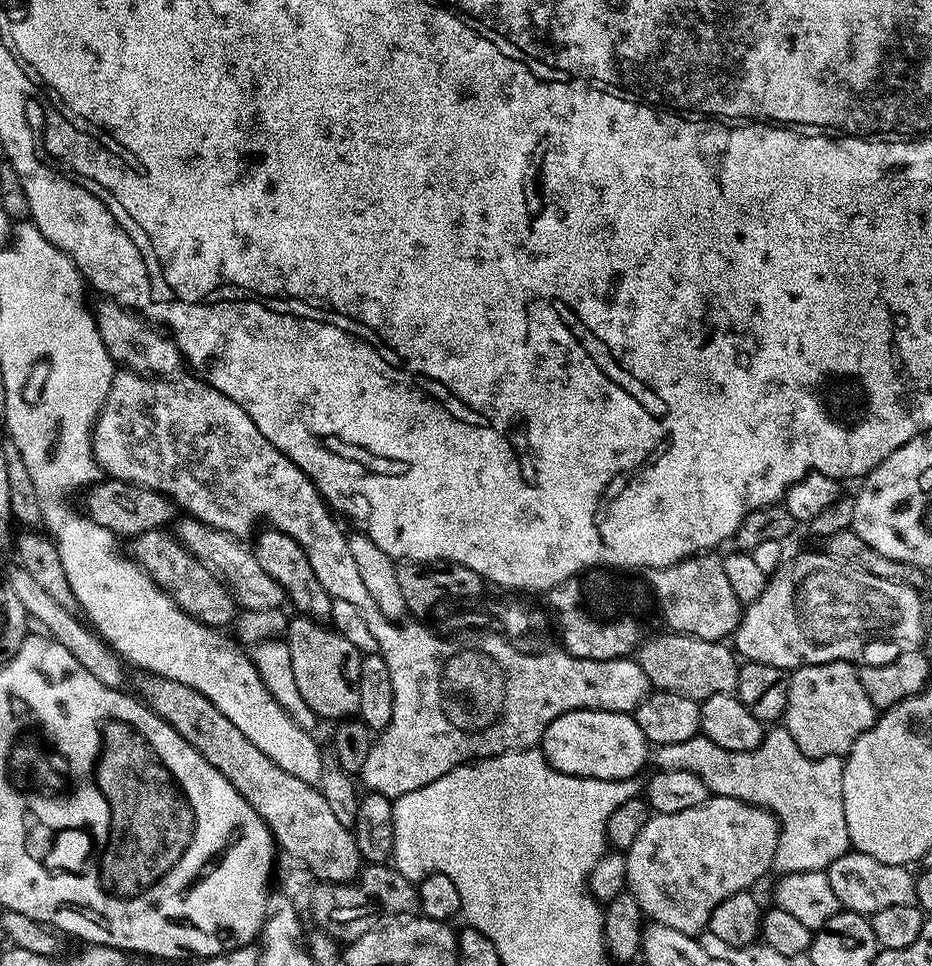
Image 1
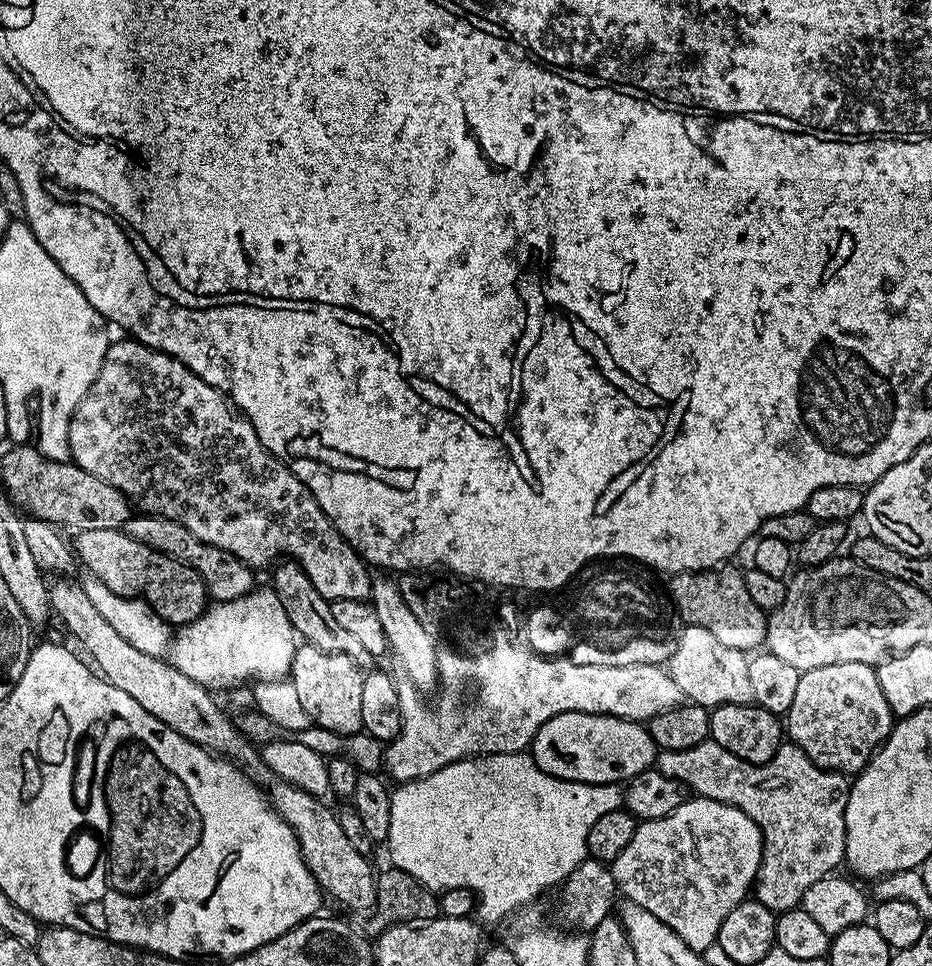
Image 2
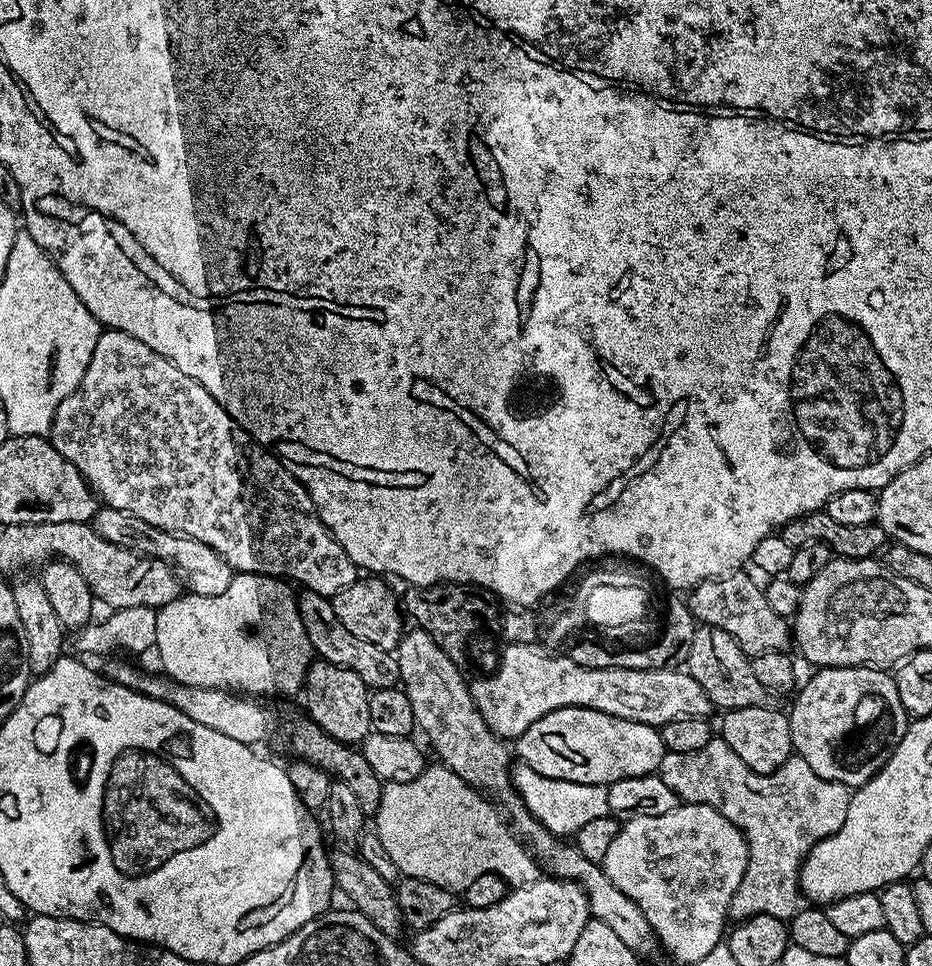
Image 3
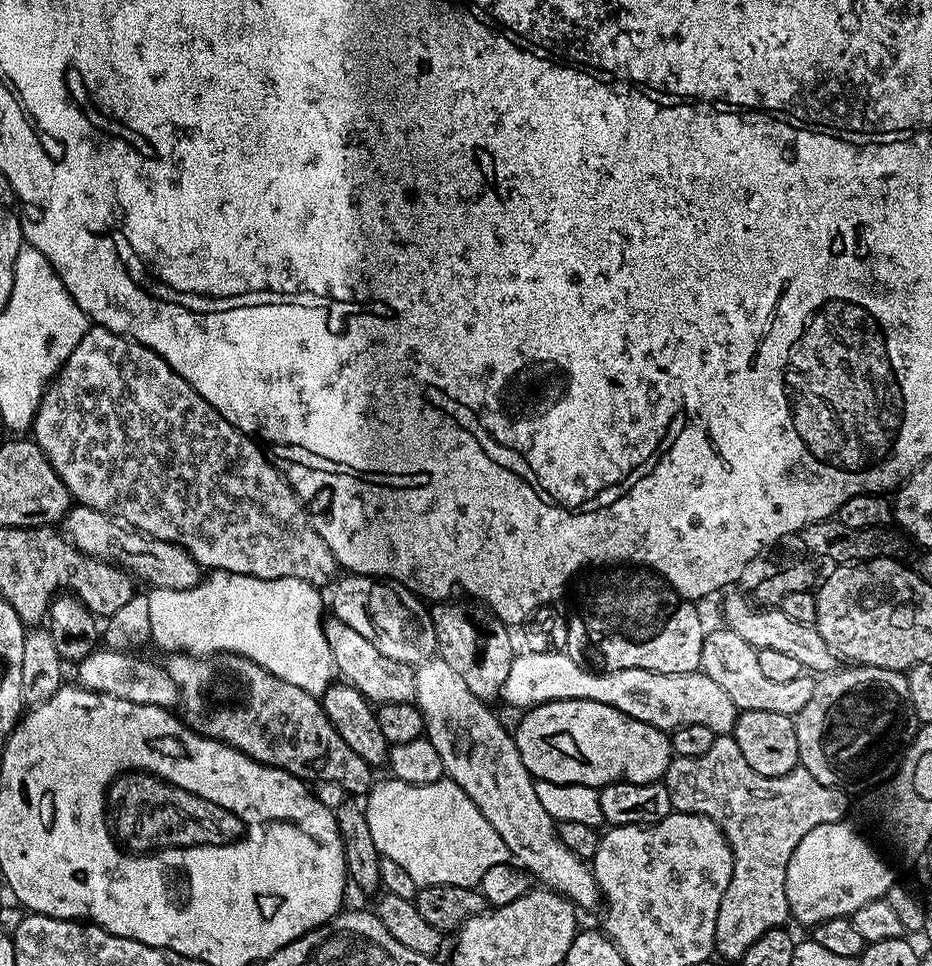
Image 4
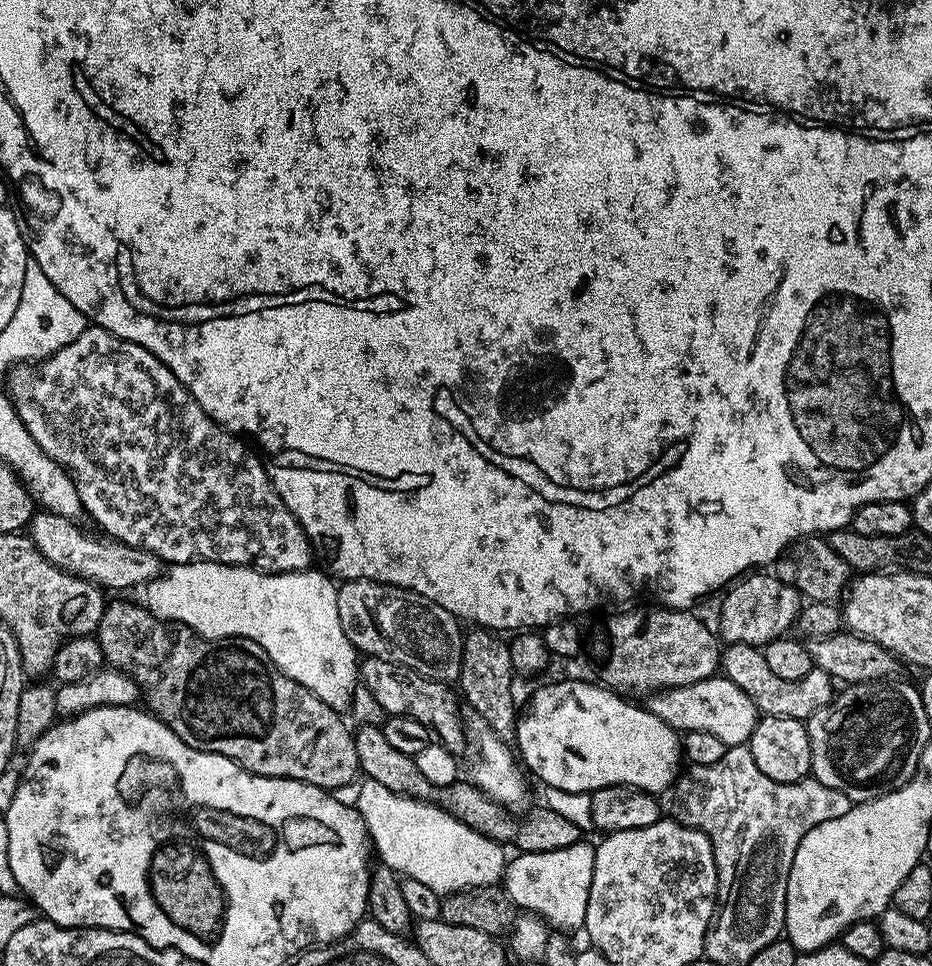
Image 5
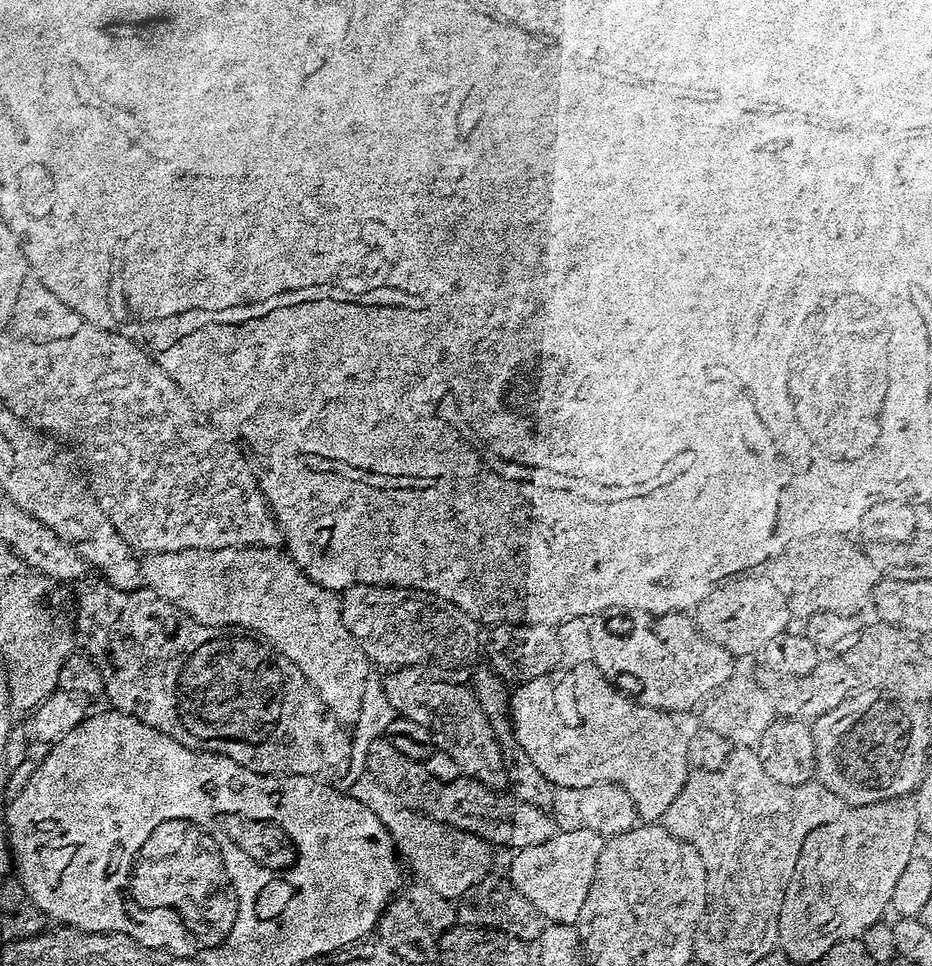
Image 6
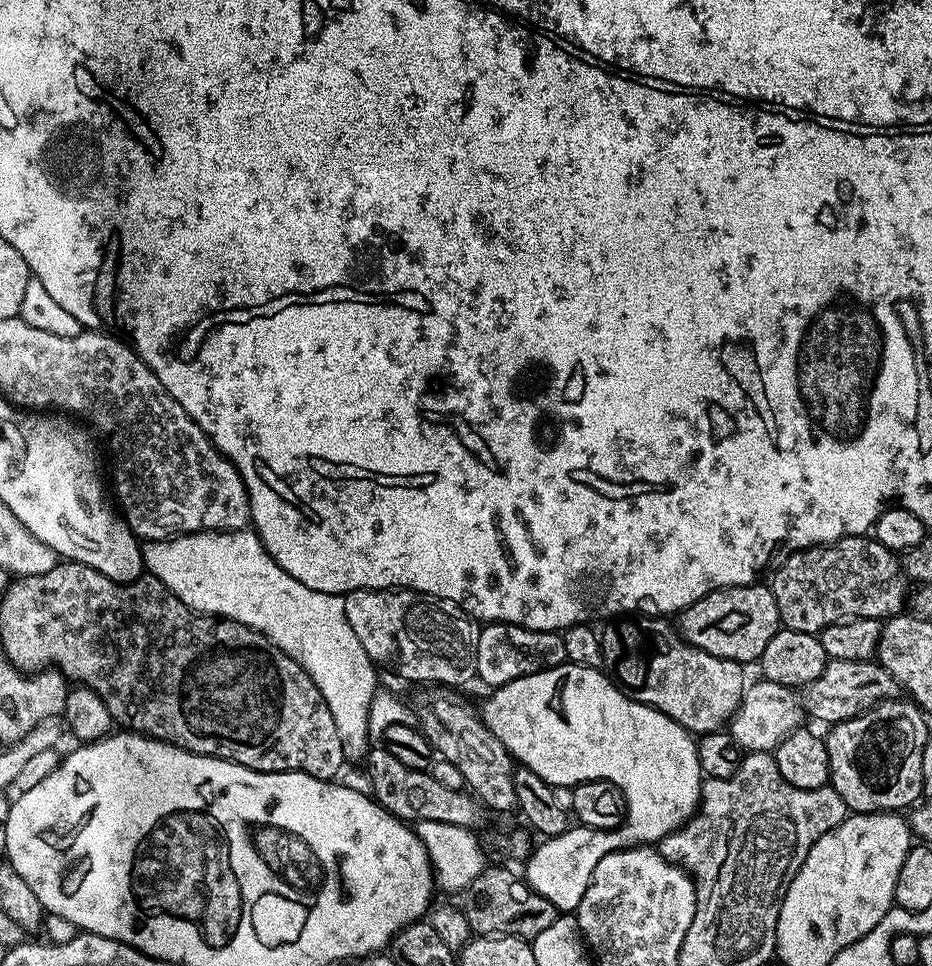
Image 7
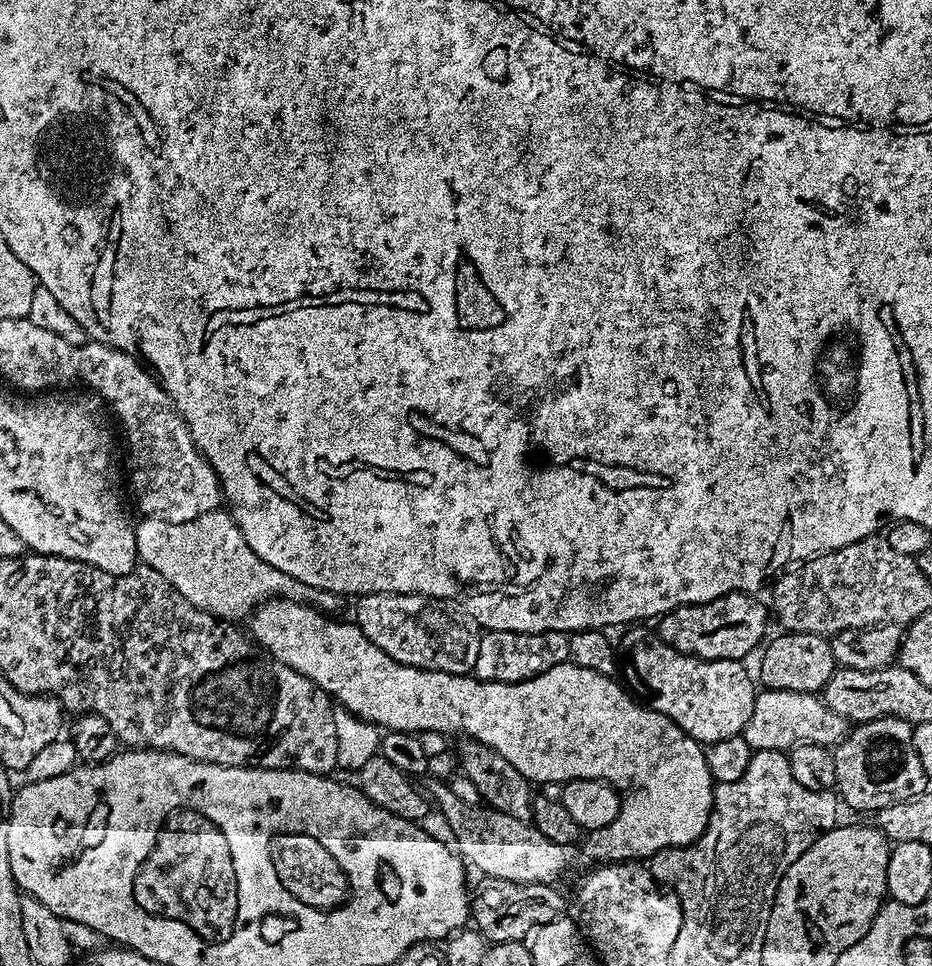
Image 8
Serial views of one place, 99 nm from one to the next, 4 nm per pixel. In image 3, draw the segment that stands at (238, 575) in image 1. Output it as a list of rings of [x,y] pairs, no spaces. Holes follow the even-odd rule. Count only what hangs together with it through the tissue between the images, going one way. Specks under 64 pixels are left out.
[[[107,506],[97,507],[90,523],[99,536],[106,542],[114,542],[114,546],[128,548],[154,560],[164,560],[179,576],[181,585],[189,593],[220,595],[230,586],[234,569],[213,548],[206,546],[206,542],[191,540],[189,536],[181,536],[175,532],[163,532],[150,526],[150,522],[142,522],[142,518],[134,518],[134,514]]]

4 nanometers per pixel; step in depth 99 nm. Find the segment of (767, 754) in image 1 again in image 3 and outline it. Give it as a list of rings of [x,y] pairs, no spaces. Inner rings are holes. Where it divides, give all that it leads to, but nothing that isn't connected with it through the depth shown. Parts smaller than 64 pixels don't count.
[[[714,738],[702,750],[694,750],[690,754],[678,754],[665,751],[658,769],[658,775],[670,790],[674,790],[677,801],[686,804],[705,804],[718,814],[730,818],[734,826],[746,838],[748,843],[748,874],[742,886],[734,894],[728,907],[729,917],[733,921],[743,922],[755,916],[773,916],[785,922],[791,921],[798,911],[802,900],[800,891],[800,868],[808,852],[820,840],[833,836],[846,822],[846,810],[852,801],[852,792],[845,784],[830,782],[826,778],[818,778],[814,770],[801,756],[795,754],[778,770],[770,774],[758,774],[730,750],[730,746],[722,738]]]

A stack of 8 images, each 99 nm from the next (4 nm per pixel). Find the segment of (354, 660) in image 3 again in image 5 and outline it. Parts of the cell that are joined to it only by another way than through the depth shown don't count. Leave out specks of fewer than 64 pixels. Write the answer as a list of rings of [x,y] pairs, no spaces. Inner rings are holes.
[[[364,656],[363,659],[359,661],[358,680],[361,685],[365,684],[365,686],[368,687],[368,692],[370,695],[372,695],[373,702],[376,703],[382,711],[384,711],[384,714],[387,714],[388,716],[409,716],[410,718],[414,718],[418,722],[422,722],[422,726],[426,726],[429,730],[431,730],[434,733],[435,739],[439,741],[439,743],[443,744],[446,748],[460,750],[465,747],[466,739],[464,737],[464,720],[462,719],[462,715],[460,716],[461,705],[458,703],[457,697],[454,695],[454,692],[454,697],[452,697],[452,692],[450,689],[448,689],[451,687],[445,686],[439,680],[431,680],[429,676],[423,676],[422,674],[418,674],[416,671],[413,670],[413,668],[408,668],[404,664],[395,664],[394,662],[390,662],[389,660],[383,660],[382,658],[378,658],[377,656]]]

